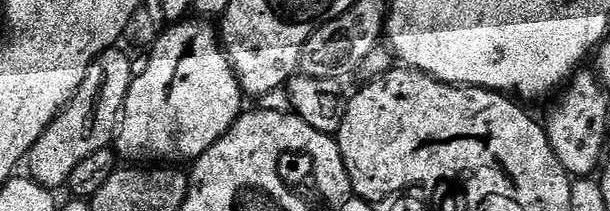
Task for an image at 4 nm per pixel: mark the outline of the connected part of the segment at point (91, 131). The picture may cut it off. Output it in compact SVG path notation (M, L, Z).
M120 47L107 49L100 54L86 71L86 79L72 96L72 101L63 113L50 123L50 127L40 136L38 143L28 152L27 172L32 180L53 191L68 181L68 176L75 171L76 165L87 157L95 155L99 149L109 147L118 129L118 118L124 108L128 88L132 86L134 68L132 61L120 50Z

